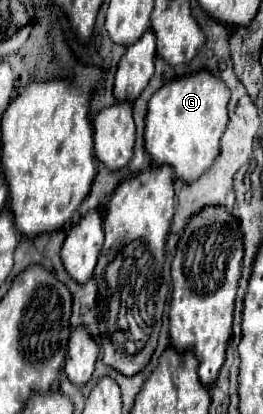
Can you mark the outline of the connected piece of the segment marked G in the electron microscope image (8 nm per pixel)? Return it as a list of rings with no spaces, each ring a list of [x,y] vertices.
[[[201,70],[172,79],[164,84],[148,102],[146,116],[146,148],[154,164],[172,166],[174,174],[186,182],[200,178],[220,152],[220,138],[228,124],[230,92],[222,80]]]

